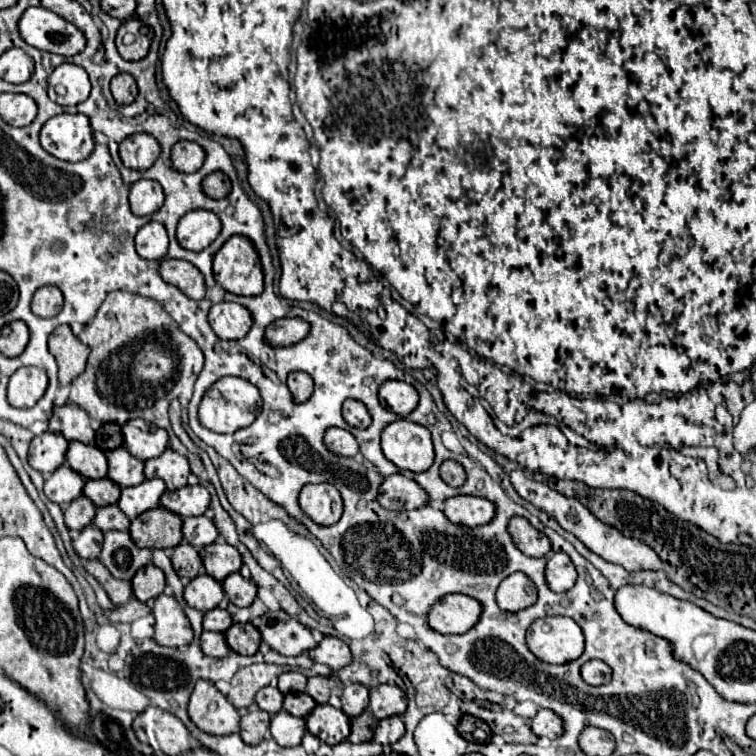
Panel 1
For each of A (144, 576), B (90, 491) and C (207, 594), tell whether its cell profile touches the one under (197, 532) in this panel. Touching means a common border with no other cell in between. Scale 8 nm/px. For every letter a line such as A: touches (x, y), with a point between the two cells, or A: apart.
A: apart
B: apart
C: apart

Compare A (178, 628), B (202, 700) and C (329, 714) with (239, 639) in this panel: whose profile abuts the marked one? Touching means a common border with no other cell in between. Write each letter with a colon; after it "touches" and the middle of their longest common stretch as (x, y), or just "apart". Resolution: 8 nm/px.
A: apart
B: apart
C: apart

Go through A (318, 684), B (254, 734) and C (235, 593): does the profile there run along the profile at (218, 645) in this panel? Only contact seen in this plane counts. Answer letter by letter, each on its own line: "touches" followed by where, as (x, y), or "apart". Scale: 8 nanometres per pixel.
A: apart
B: apart
C: apart

